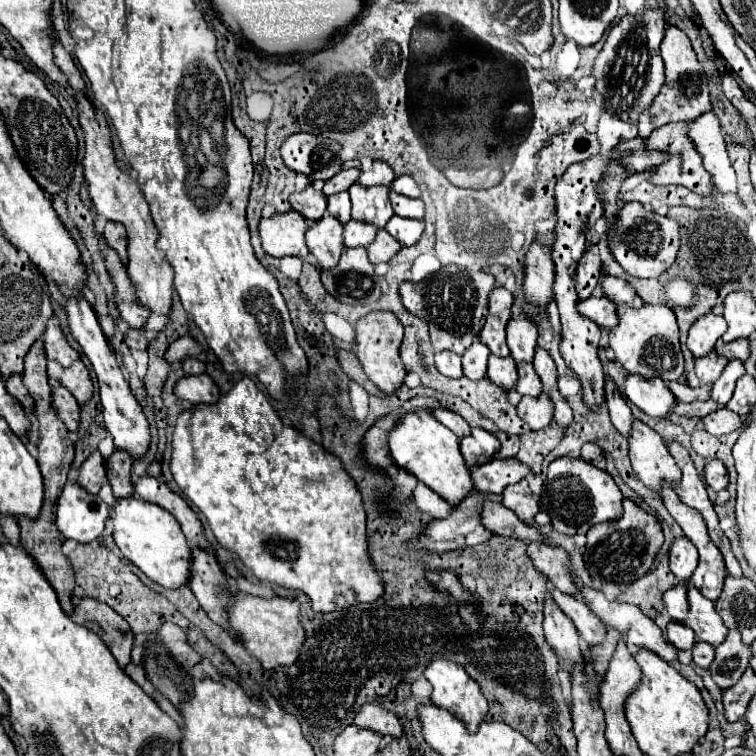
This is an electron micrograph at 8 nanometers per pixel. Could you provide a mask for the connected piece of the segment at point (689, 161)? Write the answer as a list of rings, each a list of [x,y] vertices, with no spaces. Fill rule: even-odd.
[[[680,121],[680,123],[668,123],[666,127],[660,127],[658,131],[654,131],[654,135],[650,135],[646,139],[646,147],[654,147],[658,151],[668,151],[672,155],[670,161],[662,163],[662,167],[658,167],[654,171],[654,179],[652,183],[656,185],[684,185],[688,187],[692,193],[702,195],[706,199],[714,199],[714,183],[712,183],[712,175],[704,169],[702,163],[702,155],[696,151],[694,141],[688,135],[688,123]]]

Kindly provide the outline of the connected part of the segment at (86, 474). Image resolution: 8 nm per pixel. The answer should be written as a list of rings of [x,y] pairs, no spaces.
[[[94,451],[94,453],[82,463],[82,467],[78,469],[78,479],[76,479],[76,483],[78,483],[84,491],[88,491],[88,493],[92,493],[92,495],[96,495],[96,493],[102,489],[102,485],[108,483],[106,471],[104,471],[104,459],[102,459],[102,455],[100,455],[98,451]]]

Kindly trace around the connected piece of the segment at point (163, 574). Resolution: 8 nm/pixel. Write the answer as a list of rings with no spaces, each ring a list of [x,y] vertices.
[[[120,497],[110,507],[110,521],[116,547],[146,577],[170,589],[186,583],[186,571],[190,569],[190,545],[186,543],[178,521],[166,509],[136,497]]]

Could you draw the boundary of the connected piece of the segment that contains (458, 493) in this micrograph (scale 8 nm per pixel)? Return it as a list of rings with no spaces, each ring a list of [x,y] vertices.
[[[412,409],[406,415],[402,415],[388,435],[392,459],[402,469],[412,473],[418,481],[426,483],[432,491],[444,497],[450,505],[458,505],[474,487],[468,475],[468,467],[458,451],[458,443],[460,439],[440,421],[436,421],[434,415],[426,409]]]

